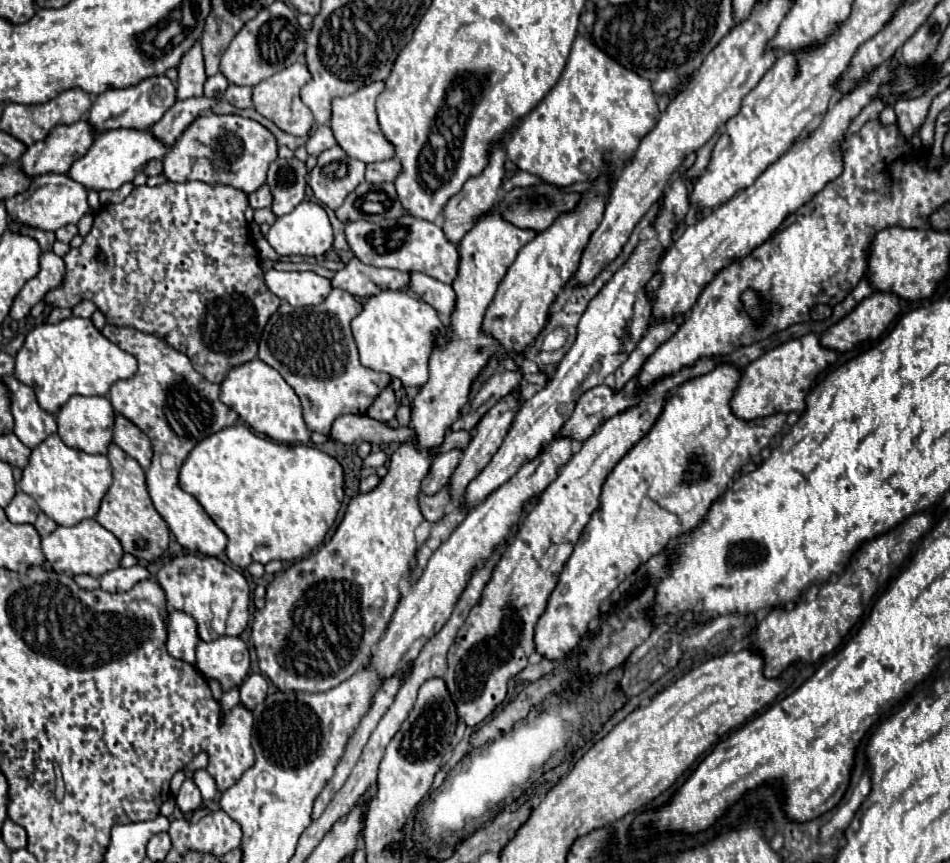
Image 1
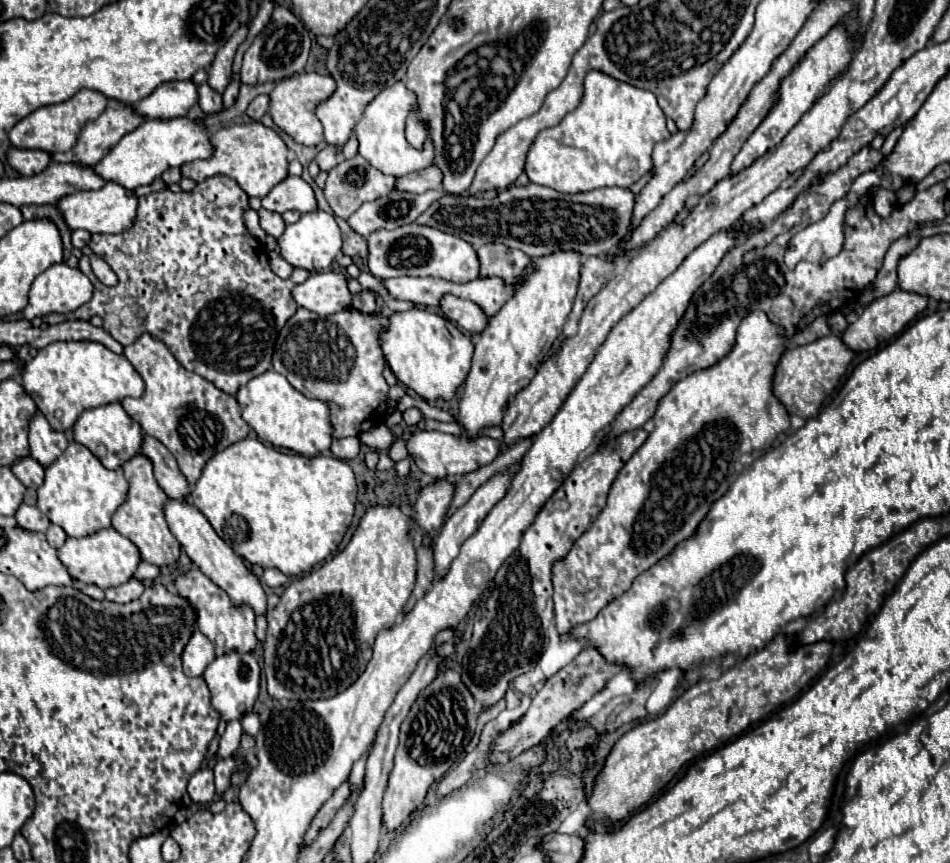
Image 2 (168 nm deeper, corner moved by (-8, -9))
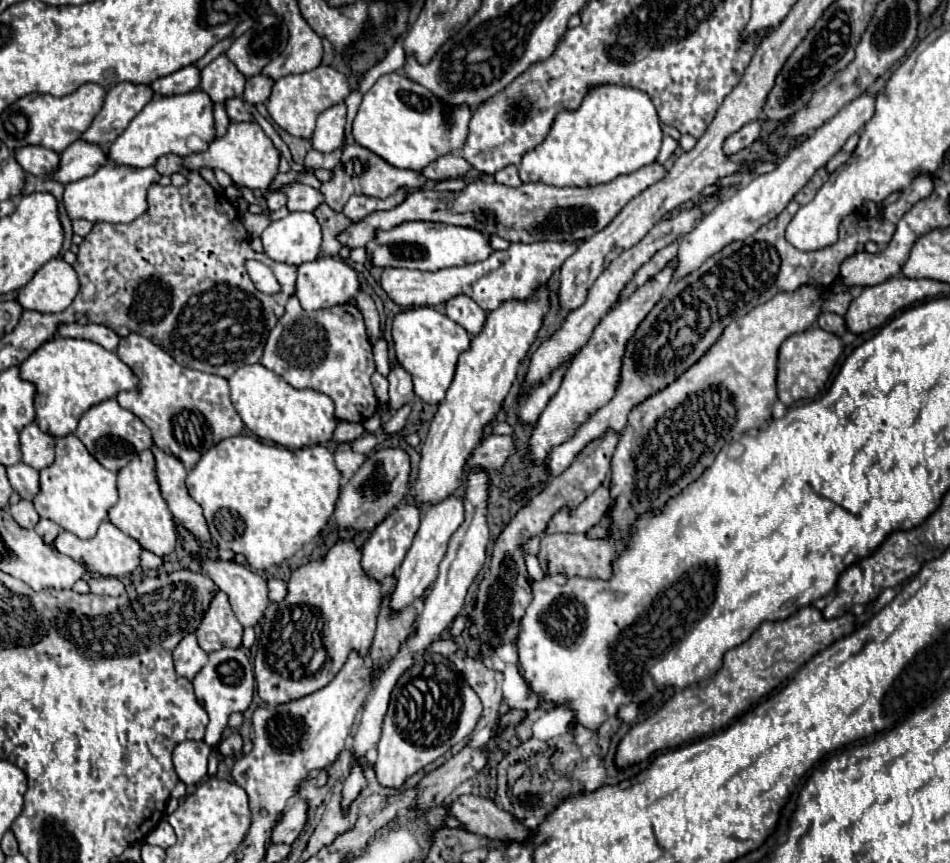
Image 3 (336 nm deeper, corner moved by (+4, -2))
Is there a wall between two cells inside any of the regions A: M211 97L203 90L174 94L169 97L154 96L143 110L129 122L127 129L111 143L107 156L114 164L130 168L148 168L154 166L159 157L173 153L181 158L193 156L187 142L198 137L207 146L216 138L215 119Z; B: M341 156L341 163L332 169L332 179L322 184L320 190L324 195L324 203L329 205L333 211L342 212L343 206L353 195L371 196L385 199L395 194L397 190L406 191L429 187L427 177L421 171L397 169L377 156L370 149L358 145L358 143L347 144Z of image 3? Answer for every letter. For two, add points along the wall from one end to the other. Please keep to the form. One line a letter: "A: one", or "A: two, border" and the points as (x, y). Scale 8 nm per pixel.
A: one
B: one

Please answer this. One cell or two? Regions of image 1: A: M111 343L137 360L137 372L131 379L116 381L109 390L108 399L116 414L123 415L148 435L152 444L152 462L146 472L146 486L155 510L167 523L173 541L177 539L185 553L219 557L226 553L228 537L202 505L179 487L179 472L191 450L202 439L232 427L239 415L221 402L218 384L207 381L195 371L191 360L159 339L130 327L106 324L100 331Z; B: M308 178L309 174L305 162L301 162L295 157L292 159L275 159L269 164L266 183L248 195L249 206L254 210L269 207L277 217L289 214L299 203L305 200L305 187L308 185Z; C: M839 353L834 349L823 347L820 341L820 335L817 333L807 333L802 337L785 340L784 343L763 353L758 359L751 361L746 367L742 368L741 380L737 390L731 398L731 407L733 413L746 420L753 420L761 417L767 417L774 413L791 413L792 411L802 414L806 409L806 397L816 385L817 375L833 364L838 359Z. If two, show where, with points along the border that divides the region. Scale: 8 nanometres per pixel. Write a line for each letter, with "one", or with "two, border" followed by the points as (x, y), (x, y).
A: one
B: two, border (266, 181), (270, 186), (272, 195), (270, 207)
C: one

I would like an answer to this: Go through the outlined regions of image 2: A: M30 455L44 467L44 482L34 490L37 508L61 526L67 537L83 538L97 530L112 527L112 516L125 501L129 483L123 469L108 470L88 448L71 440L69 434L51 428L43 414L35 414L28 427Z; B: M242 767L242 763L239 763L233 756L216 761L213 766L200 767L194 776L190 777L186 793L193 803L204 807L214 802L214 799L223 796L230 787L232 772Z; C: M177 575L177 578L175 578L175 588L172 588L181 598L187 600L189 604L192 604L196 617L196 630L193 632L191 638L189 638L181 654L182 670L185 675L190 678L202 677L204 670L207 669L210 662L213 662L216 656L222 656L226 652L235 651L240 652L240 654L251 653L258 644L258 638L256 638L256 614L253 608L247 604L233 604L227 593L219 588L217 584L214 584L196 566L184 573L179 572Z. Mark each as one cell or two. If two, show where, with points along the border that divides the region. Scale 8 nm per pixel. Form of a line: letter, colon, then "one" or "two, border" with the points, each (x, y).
A: two, border (71, 440), (64, 450), (44, 467)
B: two, border (211, 766), (214, 792), (217, 797)
C: two, border (196, 629), (210, 641), (216, 655)

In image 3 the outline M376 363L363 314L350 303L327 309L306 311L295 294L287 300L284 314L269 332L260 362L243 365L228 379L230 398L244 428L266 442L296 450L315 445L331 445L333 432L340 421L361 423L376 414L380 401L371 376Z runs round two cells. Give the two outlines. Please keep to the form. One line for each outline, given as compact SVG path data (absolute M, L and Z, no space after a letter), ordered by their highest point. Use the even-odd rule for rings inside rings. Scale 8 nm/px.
M295 294L290 295L284 314L269 332L260 362L295 389L312 389L331 397L337 420L363 424L380 405L371 381L376 371L373 344L356 304L306 311Z
M261 362L243 365L243 367L237 369L237 372L229 377L228 385L233 407L243 420L244 428L249 429L252 436L266 442L282 445L290 450L299 450L302 447L315 445L331 445L333 432L340 423L340 420L337 420L337 416L335 416L335 405L331 397L312 389L295 389L288 385L282 377L279 377L277 373L261 365Z

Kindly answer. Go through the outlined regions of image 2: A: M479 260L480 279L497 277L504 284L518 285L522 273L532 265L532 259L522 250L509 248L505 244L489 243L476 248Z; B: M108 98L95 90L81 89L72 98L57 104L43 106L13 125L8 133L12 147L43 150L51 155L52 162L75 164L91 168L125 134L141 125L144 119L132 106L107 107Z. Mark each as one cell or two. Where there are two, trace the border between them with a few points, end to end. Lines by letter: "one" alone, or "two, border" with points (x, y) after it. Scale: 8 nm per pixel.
A: one
B: two, border (108, 107), (78, 132), (75, 142), (67, 151), (51, 155)

